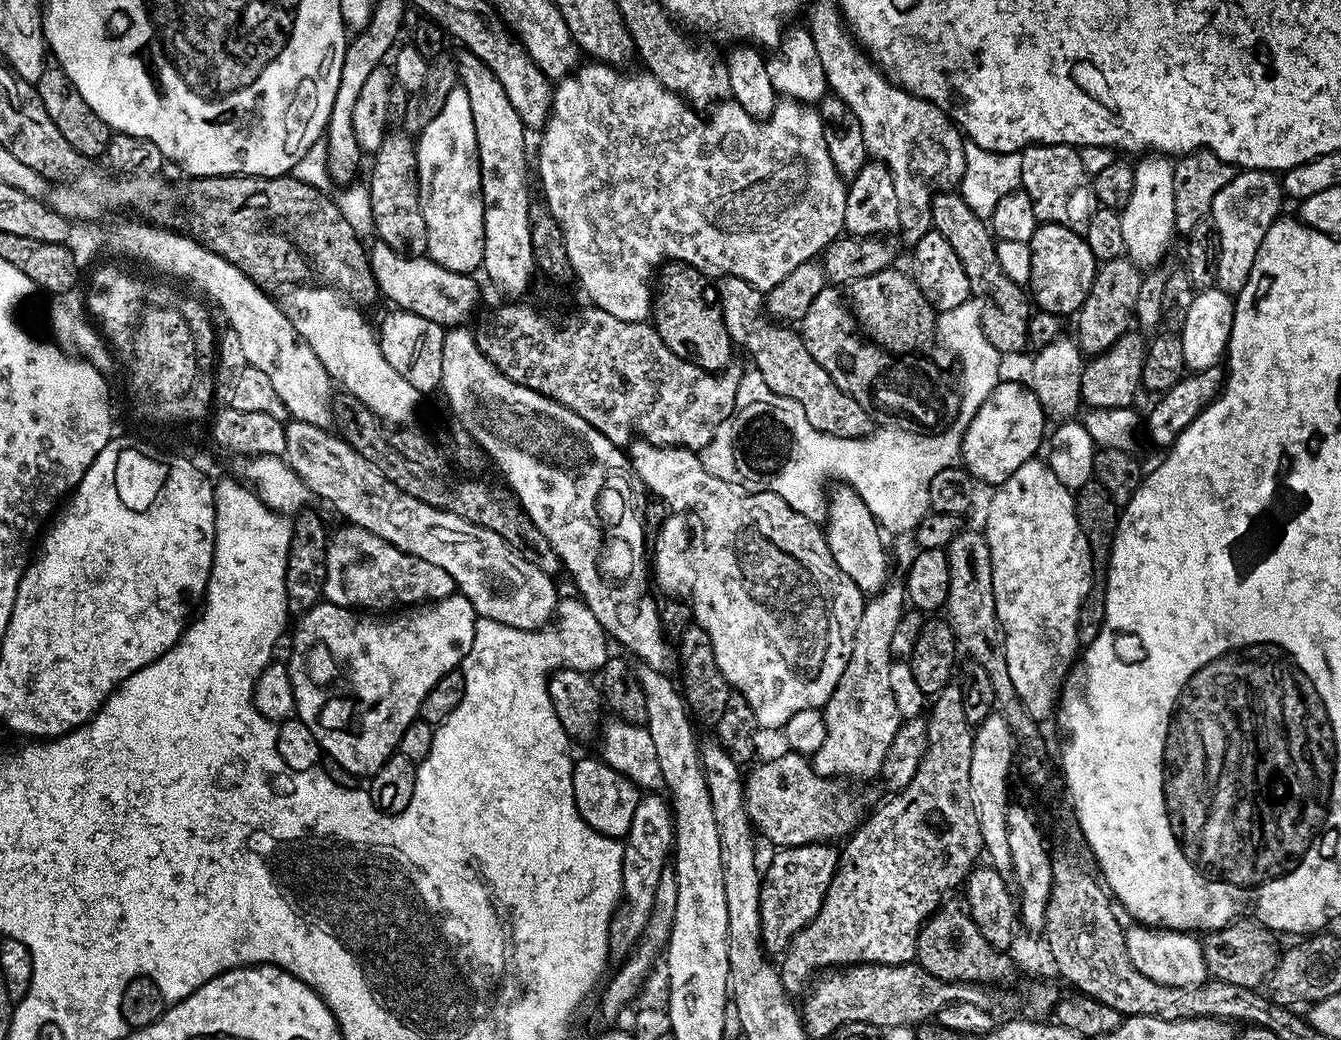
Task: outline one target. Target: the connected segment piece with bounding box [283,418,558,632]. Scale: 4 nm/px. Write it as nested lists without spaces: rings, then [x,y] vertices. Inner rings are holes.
[[[293,418],[287,421],[284,429],[286,450],[283,459],[303,478],[304,485],[313,497],[321,496],[338,515],[348,519],[345,521],[349,525],[365,528],[367,532],[390,542],[398,550],[446,570],[446,574],[454,578],[456,592],[465,596],[470,606],[474,606],[477,617],[531,632],[545,627],[553,619],[558,595],[556,596],[556,584],[552,581],[555,579],[549,573],[530,562],[521,552],[515,552],[494,530],[486,530],[458,514],[443,512],[434,506],[426,506],[426,502],[418,502],[418,498],[410,498],[410,494],[398,490],[394,482],[382,478],[382,473],[374,465],[366,462],[362,454],[358,454],[333,432]]]

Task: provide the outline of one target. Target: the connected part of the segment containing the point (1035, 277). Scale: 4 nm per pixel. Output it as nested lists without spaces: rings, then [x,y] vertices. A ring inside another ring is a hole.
[[[1041,223],[1028,245],[1030,282],[1027,287],[1035,307],[1039,311],[1052,312],[1061,318],[1068,318],[1079,312],[1090,294],[1090,286],[1094,282],[1098,267],[1098,261],[1094,254],[1090,254],[1090,246],[1083,235],[1061,224]]]

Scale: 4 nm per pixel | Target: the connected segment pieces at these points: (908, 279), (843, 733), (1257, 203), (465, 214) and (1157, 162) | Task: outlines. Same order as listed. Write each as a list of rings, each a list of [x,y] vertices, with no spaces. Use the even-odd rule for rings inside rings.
[[[896,266],[884,268],[878,274],[867,275],[866,278],[853,280],[851,284],[847,285],[846,298],[849,309],[859,329],[881,347],[900,354],[910,354],[914,351],[920,354],[929,353],[932,344],[935,345],[936,342],[935,328],[938,314],[925,295],[922,294],[915,279],[909,273],[907,275],[898,268]]]
[[[885,583],[879,592],[867,597],[862,610],[862,618],[856,627],[854,646],[850,650],[846,670],[842,670],[842,678],[838,682],[834,694],[822,709],[826,738],[822,742],[822,746],[818,746],[818,750],[811,753],[810,756],[812,767],[820,776],[829,778],[853,776],[856,780],[862,779],[863,776],[875,777],[880,771],[886,750],[890,748],[890,742],[894,742],[894,734],[900,729],[902,717],[894,702],[894,690],[890,690],[890,666],[894,663],[894,657],[890,650],[890,638],[898,626],[898,618],[902,618],[902,614],[906,611],[906,593],[903,583],[892,583]]]
[[[1262,168],[1237,171],[1236,177],[1214,194],[1210,219],[1220,239],[1217,288],[1229,294],[1239,294],[1242,286],[1246,286],[1262,238],[1266,238],[1266,230],[1281,215],[1280,203],[1285,200],[1281,177]]]
[[[458,86],[450,90],[438,118],[430,122],[418,135],[416,143],[416,169],[420,175],[420,194],[428,231],[428,259],[446,270],[475,273],[483,262],[483,194],[480,192],[478,144],[475,141],[473,115],[466,90]]]
[[[1144,154],[1135,161],[1133,190],[1129,201],[1119,209],[1122,218],[1122,235],[1127,259],[1144,270],[1151,270],[1161,263],[1176,232],[1174,222],[1174,170],[1173,161],[1163,154]]]

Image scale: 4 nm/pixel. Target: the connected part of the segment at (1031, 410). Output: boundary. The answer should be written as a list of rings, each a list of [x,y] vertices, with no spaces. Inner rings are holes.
[[[1005,379],[997,384],[995,390],[980,403],[978,410],[972,413],[972,420],[964,429],[964,437],[960,439],[960,460],[963,467],[977,481],[985,480],[991,486],[1003,484],[1018,466],[1033,459],[1036,452],[1041,451],[1046,440],[1044,407],[1038,402],[1031,387],[1015,384]]]

